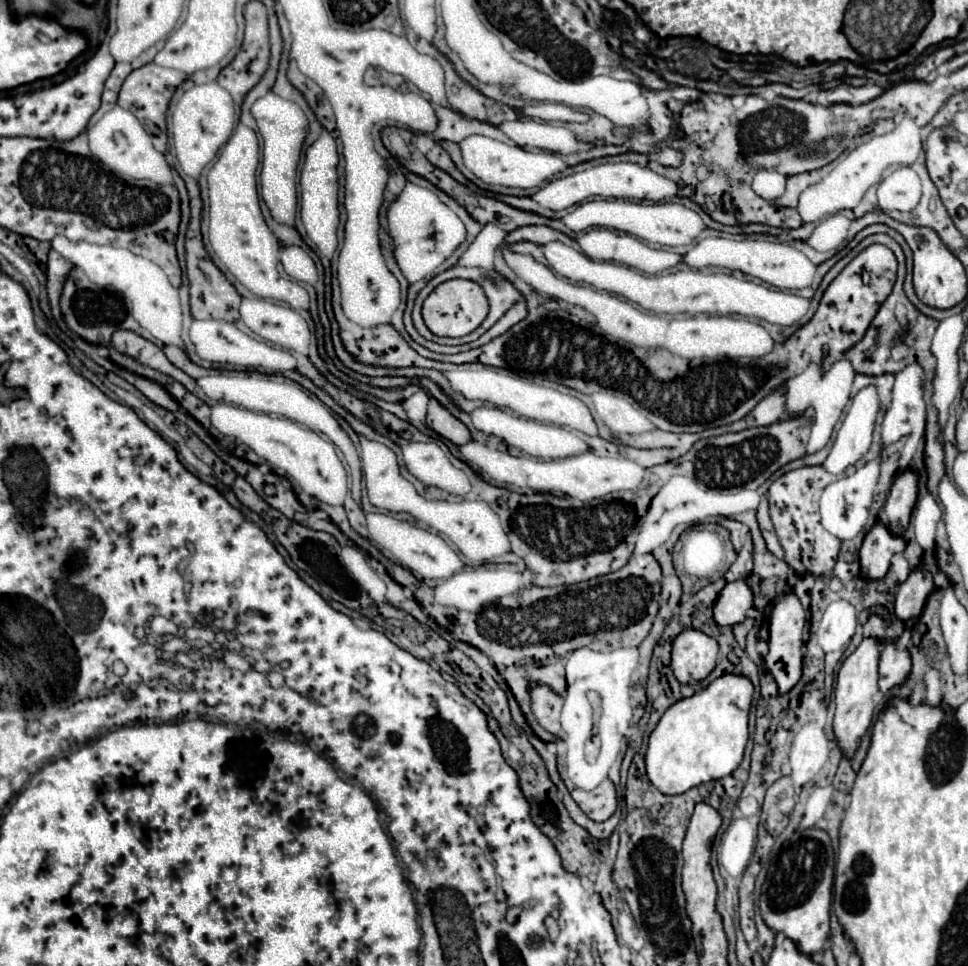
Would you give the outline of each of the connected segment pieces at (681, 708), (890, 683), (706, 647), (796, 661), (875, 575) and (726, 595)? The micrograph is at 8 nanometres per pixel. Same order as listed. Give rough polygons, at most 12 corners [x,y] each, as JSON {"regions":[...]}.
{"regions":[[[724,674],[678,700],[644,756],[662,794],[734,772],[754,686]],[[894,642],[884,644],[878,664],[880,692],[904,684],[910,656]],[[684,630],[672,644],[680,684],[704,680],[716,666],[718,642]],[[796,594],[776,600],[764,666],[780,694],[802,676],[806,622]],[[874,524],[860,548],[860,574],[882,580],[906,542]],[[744,580],[724,586],[716,604],[718,626],[746,620],[752,590]]]}

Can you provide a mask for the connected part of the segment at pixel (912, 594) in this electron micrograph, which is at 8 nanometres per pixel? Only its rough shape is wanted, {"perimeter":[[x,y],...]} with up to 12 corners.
{"perimeter":[[910,572],[896,592],[898,620],[918,618],[934,590],[932,574]]}

